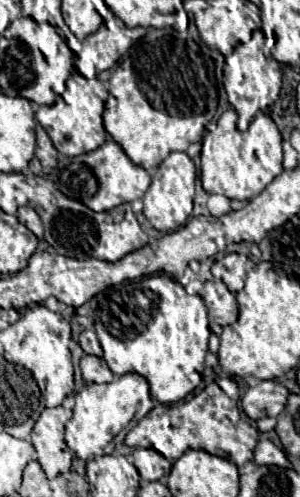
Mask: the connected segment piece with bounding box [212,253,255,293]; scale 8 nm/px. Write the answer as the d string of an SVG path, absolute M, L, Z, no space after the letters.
M228 253L220 261L216 261L212 273L216 277L220 277L232 293L238 293L244 287L246 271L249 271L254 266L255 264L246 255Z

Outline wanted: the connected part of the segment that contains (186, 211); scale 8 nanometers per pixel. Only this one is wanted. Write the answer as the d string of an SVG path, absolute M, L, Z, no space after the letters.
M170 153L156 169L152 185L144 195L144 215L150 225L162 233L176 231L190 217L194 203L194 185L196 185L196 167L186 153Z

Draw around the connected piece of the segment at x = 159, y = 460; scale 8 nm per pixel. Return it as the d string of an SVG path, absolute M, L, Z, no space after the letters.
M134 449L132 463L144 481L162 481L172 467L172 463L154 449Z

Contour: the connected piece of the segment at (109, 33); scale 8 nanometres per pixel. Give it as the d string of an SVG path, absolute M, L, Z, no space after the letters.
M114 13L112 17L107 21L103 18L102 27L86 39L100 53L100 61L96 65L98 71L110 69L147 32L143 27L128 28Z

